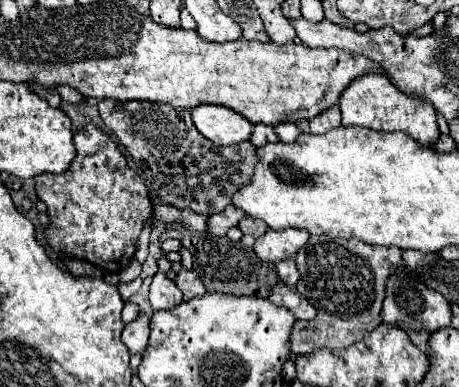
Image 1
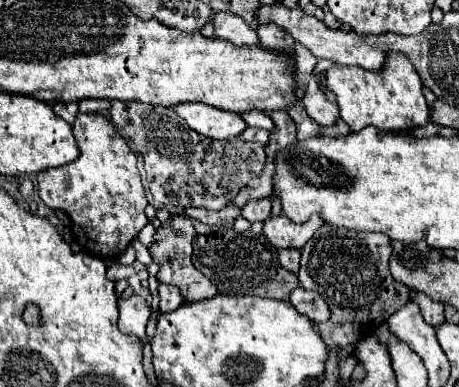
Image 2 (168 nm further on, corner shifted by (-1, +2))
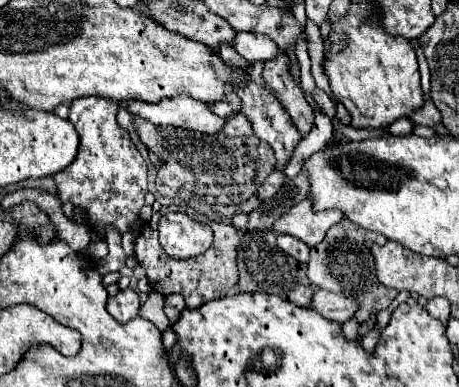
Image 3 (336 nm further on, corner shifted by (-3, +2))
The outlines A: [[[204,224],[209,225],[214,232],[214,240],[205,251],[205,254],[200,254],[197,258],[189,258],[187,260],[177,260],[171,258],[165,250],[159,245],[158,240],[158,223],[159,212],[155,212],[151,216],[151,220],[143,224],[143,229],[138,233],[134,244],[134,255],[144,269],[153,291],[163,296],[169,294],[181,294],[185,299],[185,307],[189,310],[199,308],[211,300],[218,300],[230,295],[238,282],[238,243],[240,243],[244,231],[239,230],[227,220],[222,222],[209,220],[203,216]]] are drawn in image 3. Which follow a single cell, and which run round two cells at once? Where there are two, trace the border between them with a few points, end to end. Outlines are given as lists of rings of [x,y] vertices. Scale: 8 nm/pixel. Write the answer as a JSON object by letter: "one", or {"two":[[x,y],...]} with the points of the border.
{"A":"one"}

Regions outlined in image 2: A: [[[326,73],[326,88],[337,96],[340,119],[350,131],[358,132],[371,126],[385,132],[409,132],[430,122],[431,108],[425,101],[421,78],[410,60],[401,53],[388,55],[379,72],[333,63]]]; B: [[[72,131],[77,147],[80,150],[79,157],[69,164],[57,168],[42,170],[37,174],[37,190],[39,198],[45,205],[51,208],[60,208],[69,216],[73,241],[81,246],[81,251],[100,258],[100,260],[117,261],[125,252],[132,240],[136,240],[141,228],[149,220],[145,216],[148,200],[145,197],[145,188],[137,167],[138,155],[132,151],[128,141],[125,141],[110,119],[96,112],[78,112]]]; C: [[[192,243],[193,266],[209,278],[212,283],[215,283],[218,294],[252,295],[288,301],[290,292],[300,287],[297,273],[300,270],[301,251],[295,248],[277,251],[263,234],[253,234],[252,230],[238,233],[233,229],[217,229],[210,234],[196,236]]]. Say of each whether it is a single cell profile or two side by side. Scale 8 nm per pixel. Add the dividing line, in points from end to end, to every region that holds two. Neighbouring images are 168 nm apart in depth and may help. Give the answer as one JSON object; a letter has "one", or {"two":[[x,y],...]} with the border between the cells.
{"A":"one","B":"one","C":{"two":[[278,251],[277,261],[286,269],[296,273]]}}

